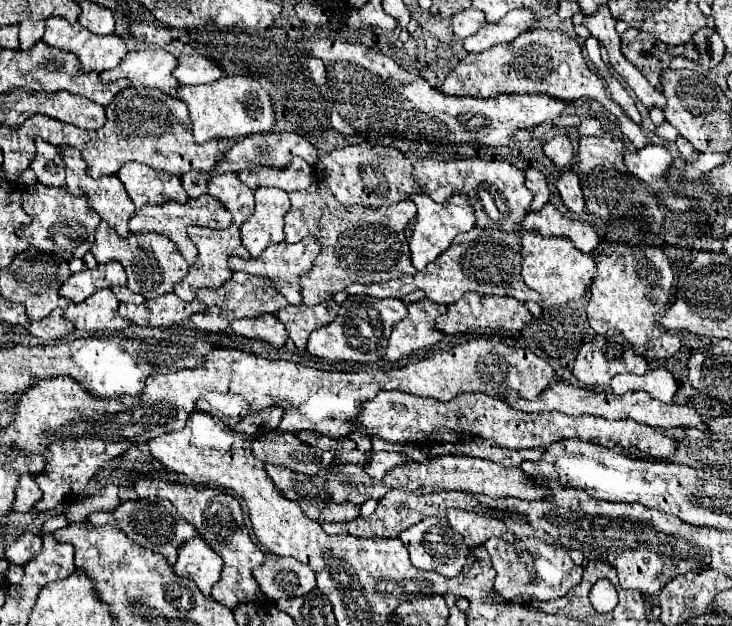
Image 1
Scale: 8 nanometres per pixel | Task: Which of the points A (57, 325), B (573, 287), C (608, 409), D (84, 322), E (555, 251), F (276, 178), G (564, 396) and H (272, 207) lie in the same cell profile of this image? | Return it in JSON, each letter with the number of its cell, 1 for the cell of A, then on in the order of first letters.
{"A":1,"B":2,"C":3,"D":4,"E":2,"F":5,"G":3,"H":6}

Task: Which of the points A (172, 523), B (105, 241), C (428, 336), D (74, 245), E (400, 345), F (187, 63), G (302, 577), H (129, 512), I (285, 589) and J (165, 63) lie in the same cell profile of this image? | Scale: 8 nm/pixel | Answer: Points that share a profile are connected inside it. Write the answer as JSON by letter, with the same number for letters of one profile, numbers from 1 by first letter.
{"A":1,"B":2,"C":3,"D":4,"E":3,"F":5,"G":6,"H":1,"I":6,"J":7}

